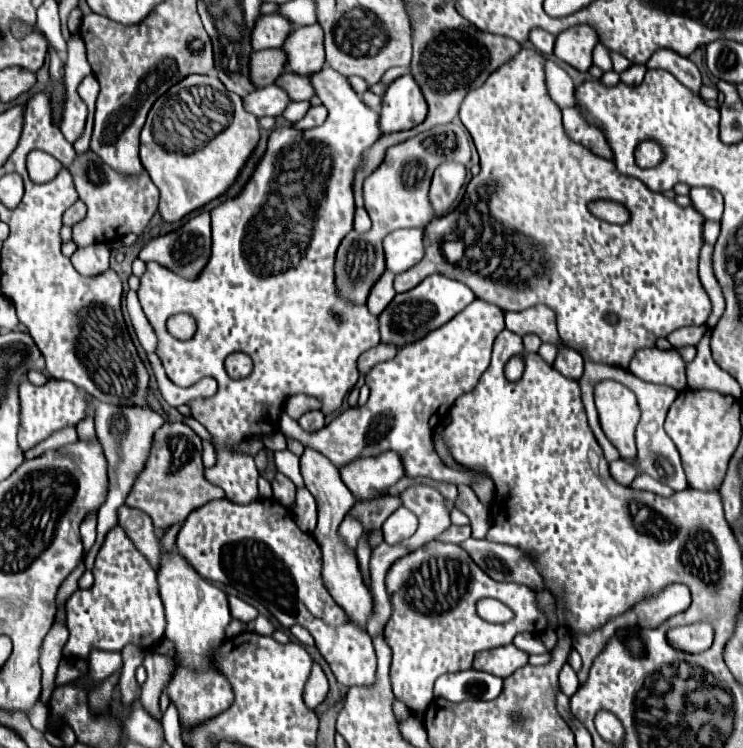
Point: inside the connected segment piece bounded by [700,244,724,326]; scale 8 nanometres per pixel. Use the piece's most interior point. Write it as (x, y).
(707, 276)

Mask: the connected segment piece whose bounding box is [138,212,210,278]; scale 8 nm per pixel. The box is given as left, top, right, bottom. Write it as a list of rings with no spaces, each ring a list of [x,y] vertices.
[[[200,212],[198,216],[186,220],[178,230],[172,230],[164,236],[152,238],[138,254],[140,260],[144,262],[160,262],[162,266],[170,268],[172,272],[178,272],[184,278],[196,278],[202,268],[206,266],[208,258],[210,258],[210,214],[208,212]]]

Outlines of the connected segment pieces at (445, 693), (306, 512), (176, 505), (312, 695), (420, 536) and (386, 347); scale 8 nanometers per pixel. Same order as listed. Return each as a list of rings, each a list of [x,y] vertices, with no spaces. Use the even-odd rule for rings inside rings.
[[[464,670],[456,674],[446,674],[436,680],[434,696],[446,698],[450,702],[462,700],[494,700],[502,692],[504,680],[480,670]]]
[[[298,488],[296,492],[296,506],[292,510],[292,517],[298,528],[306,533],[312,533],[316,528],[316,502],[306,488]]]
[[[164,422],[154,434],[146,468],[138,472],[138,480],[134,480],[134,488],[126,498],[126,506],[146,512],[156,528],[166,528],[176,522],[184,522],[194,508],[216,498],[224,498],[224,492],[222,488],[204,480],[202,440],[198,434],[182,422]]]
[[[312,664],[312,670],[310,670],[310,676],[308,676],[308,682],[306,682],[306,688],[304,688],[304,702],[308,708],[316,708],[328,694],[328,680],[326,680],[326,674],[322,672],[320,664]]]
[[[412,486],[400,494],[402,506],[414,512],[420,520],[414,544],[422,546],[434,540],[450,526],[450,514],[444,506],[442,494],[432,486]]]
[[[380,342],[378,346],[366,350],[366,352],[360,356],[360,360],[358,360],[358,370],[360,370],[360,374],[368,374],[368,370],[370,370],[372,366],[376,366],[376,364],[380,364],[380,362],[386,362],[386,360],[392,360],[394,354],[396,354],[396,350],[398,350],[398,348],[394,348],[394,344],[382,344],[382,342]]]

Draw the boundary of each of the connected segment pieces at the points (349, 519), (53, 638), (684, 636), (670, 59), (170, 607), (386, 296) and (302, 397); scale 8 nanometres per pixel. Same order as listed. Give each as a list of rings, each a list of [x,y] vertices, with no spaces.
[[[346,516],[343,519],[342,524],[340,524],[340,536],[346,540],[346,544],[350,546],[350,548],[356,548],[356,542],[358,542],[358,538],[362,536],[362,532],[364,532],[364,528],[362,528],[362,524],[354,518],[354,516]]]
[[[54,624],[42,642],[42,658],[40,658],[42,696],[40,700],[44,704],[48,704],[50,694],[54,690],[54,676],[56,676],[56,668],[62,658],[62,648],[66,640],[68,640],[68,628],[62,628],[62,624]]]
[[[698,622],[692,626],[673,628],[669,630],[667,637],[684,652],[699,653],[712,646],[714,630],[706,622]]]
[[[656,50],[650,56],[650,60],[646,62],[646,66],[648,68],[662,68],[662,70],[674,74],[674,78],[680,80],[692,92],[698,92],[700,86],[702,86],[700,72],[698,72],[696,64],[690,62],[688,58],[672,52],[672,50]]]
[[[174,550],[172,554],[162,556],[160,570],[158,570],[158,584],[160,584],[160,596],[166,608],[166,638],[176,644],[176,676],[168,684],[168,696],[176,704],[180,722],[186,726],[200,724],[202,720],[208,720],[210,716],[216,716],[224,712],[230,702],[234,700],[232,688],[226,682],[224,676],[214,672],[210,664],[210,652],[220,648],[224,642],[224,628],[230,624],[230,608],[226,594],[200,578],[190,564],[178,556]]]
[[[384,272],[382,278],[378,280],[378,284],[374,284],[374,288],[372,288],[370,296],[368,296],[370,314],[380,316],[382,310],[392,302],[392,298],[396,296],[392,282],[394,282],[394,274],[392,272]]]
[[[298,394],[286,401],[284,410],[291,418],[297,420],[307,411],[320,410],[321,406],[321,402],[316,398],[308,397],[305,394]]]

